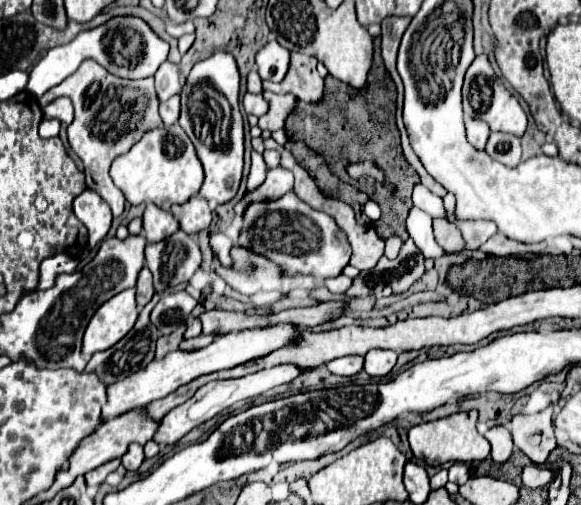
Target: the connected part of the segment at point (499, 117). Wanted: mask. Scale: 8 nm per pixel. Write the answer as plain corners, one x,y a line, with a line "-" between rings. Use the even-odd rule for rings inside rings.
500,80
492,82
492,100
486,112
478,114
492,132
506,132
522,136
526,130
526,114
520,108
518,100
504,88

